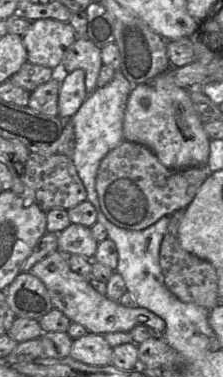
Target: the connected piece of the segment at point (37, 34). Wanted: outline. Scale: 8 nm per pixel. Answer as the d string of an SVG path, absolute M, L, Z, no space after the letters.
M37 19L22 37L27 51L27 62L59 71L77 37L69 22Z

